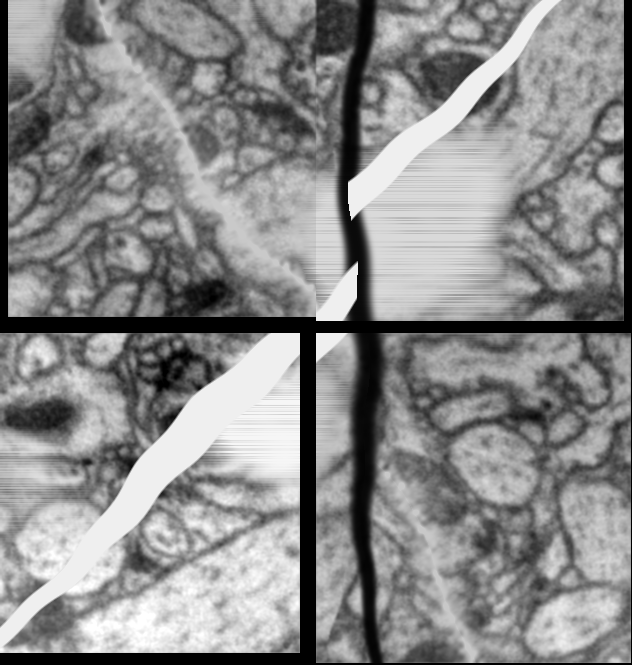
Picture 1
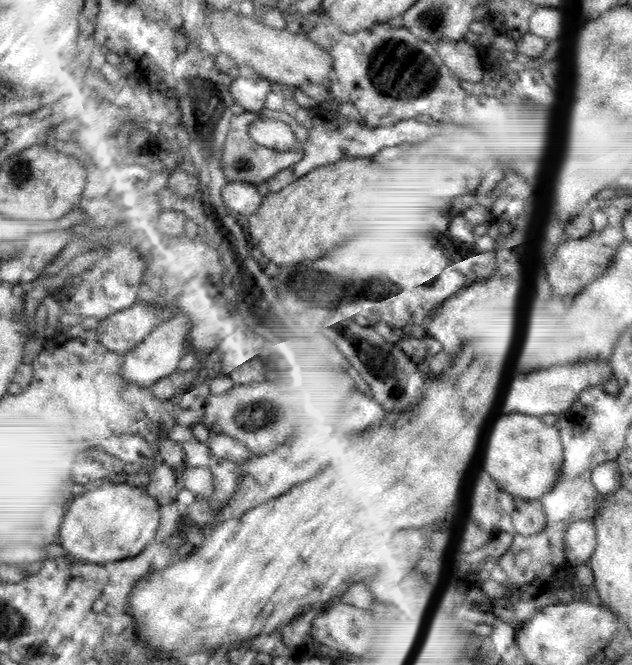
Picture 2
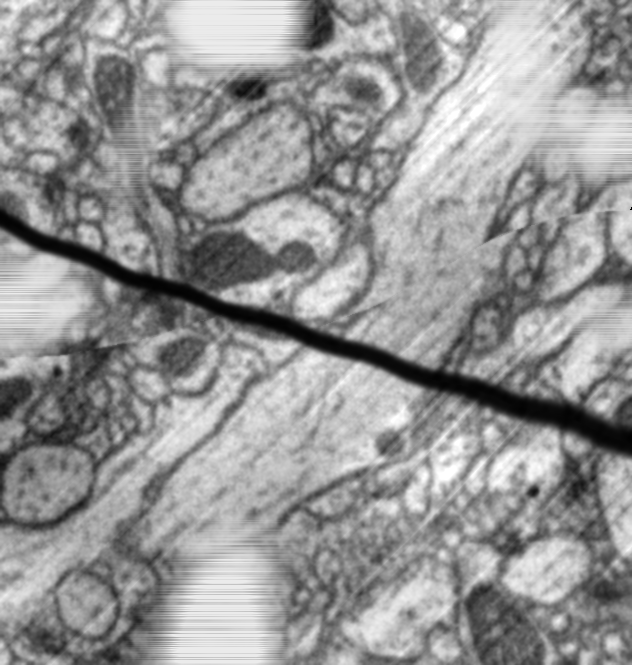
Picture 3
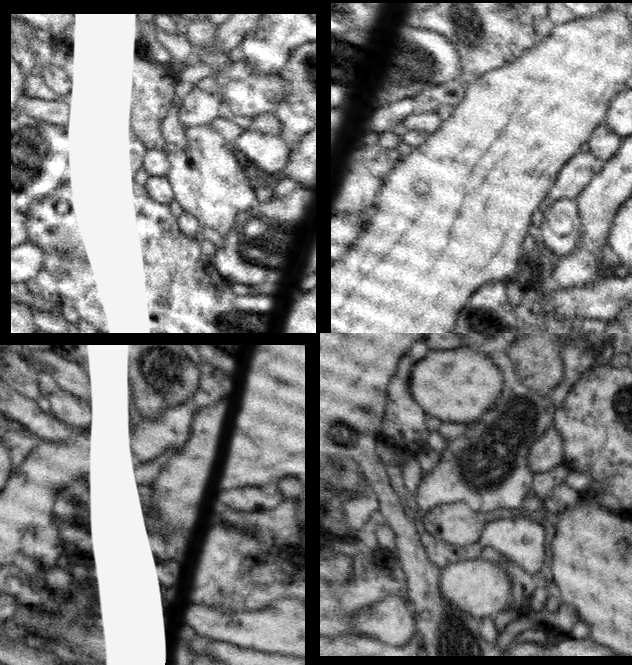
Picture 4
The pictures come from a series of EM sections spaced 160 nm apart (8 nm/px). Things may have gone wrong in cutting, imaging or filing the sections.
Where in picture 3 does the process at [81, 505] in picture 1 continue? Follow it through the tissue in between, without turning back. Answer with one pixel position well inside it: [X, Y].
[41, 484]

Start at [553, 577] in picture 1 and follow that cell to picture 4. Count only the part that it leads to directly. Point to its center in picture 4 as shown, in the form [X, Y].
[546, 452]

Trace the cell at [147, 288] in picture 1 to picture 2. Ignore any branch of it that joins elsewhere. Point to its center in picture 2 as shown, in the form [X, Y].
[157, 357]

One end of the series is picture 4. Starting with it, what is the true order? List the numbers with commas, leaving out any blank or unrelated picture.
4, 3, 2, 1

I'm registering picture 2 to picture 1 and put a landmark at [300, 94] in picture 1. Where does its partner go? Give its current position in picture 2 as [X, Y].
[345, 112]

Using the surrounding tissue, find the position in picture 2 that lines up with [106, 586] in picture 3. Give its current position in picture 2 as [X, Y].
[153, 638]

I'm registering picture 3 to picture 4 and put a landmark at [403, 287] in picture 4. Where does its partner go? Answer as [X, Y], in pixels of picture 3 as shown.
[416, 320]

